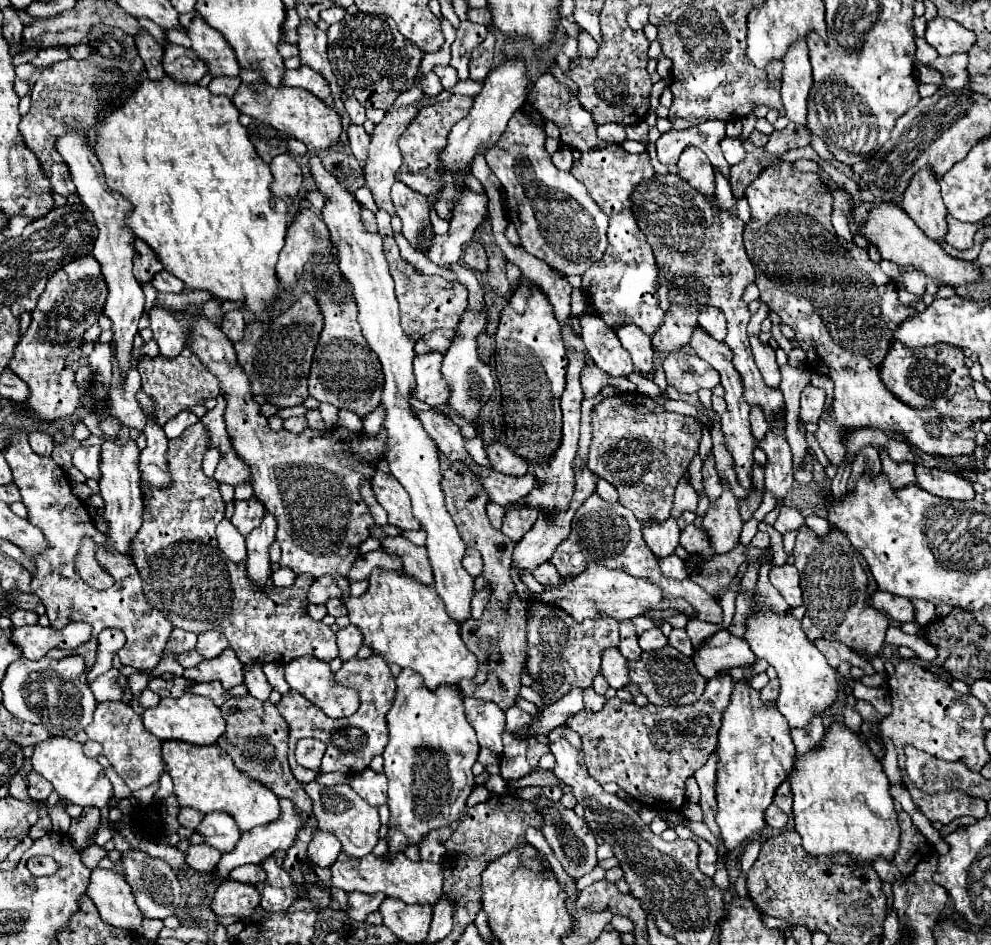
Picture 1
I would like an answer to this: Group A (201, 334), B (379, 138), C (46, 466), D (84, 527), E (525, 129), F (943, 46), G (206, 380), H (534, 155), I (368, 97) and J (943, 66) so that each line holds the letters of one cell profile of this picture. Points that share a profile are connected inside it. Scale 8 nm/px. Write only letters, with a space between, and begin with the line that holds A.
A
B
C D
E H
F
G
I
J

